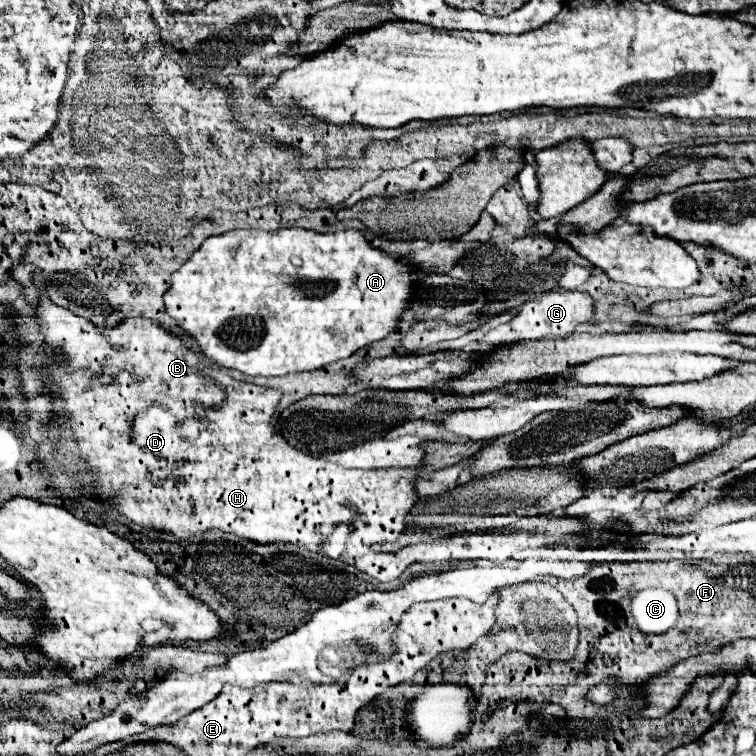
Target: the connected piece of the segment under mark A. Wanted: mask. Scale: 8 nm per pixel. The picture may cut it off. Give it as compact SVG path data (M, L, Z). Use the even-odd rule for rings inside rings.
M237 229L227 231L223 235L215 235L203 241L203 245L191 255L191 259L173 273L171 287L165 293L165 309L171 317L177 319L179 327L201 347L203 355L219 363L221 367L241 371L245 375L287 375L287 373L301 373L301 371L315 371L321 369L333 361L347 359L355 351L385 339L391 331L397 329L403 311L407 309L407 303L413 301L413 291L419 283L417 267L411 265L411 261L405 261L403 257L395 253L387 253L379 247L373 247L363 233L355 229L339 231L339 233L315 233L307 229L277 229L277 231L261 231L261 229Z

